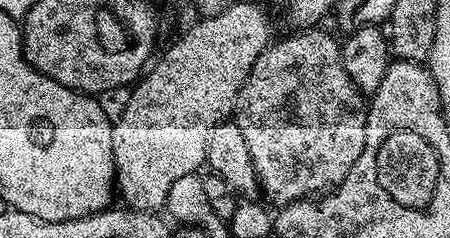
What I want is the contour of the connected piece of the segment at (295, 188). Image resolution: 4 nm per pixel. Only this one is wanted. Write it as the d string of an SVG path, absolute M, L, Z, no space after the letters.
M300 30L292 34L296 36L288 36L285 40L277 39L269 44L268 49L257 58L252 69L248 71L248 77L240 91L240 97L236 100L234 123L242 130L242 138L246 138L246 150L254 162L256 179L260 182L260 192L269 205L283 206L292 204L295 200L316 198L327 193L340 184L346 178L346 174L350 174L350 168L354 166L354 162L358 162L358 154L362 154L362 150L366 146L368 104L360 89L356 87L356 83L350 78L350 74L346 74L346 66L342 66L341 41L335 40L328 32L316 31L320 30Z

